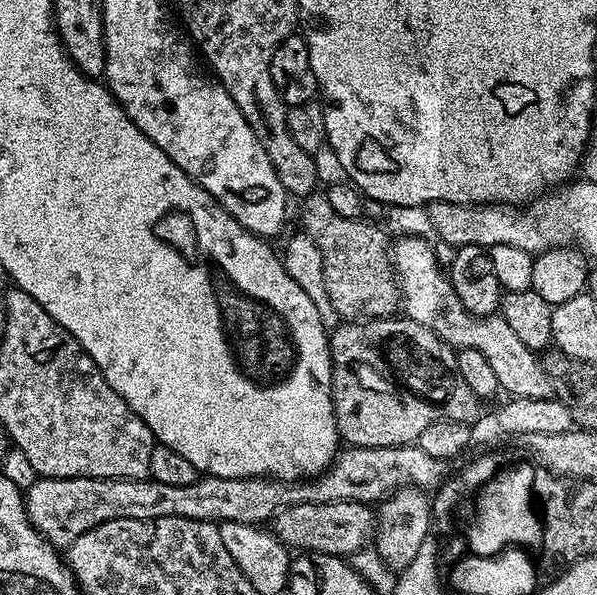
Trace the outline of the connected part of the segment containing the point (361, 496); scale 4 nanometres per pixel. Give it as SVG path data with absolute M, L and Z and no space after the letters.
M405 444L402 448L354 448L346 447L338 451L334 461L324 472L304 481L286 482L264 476L248 476L247 478L223 478L222 476L202 475L191 486L167 486L163 482L146 478L144 480L108 480L107 478L38 478L31 487L24 489L25 513L33 524L35 531L43 539L58 549L68 549L79 534L87 534L87 530L95 530L95 526L103 526L103 522L115 522L115 518L195 518L214 522L243 522L256 524L272 521L283 508L296 504L330 504L340 500L357 500L361 504L372 505L380 502L390 492L398 488L420 488L437 490L450 475L450 461L431 458L422 448L413 444Z

